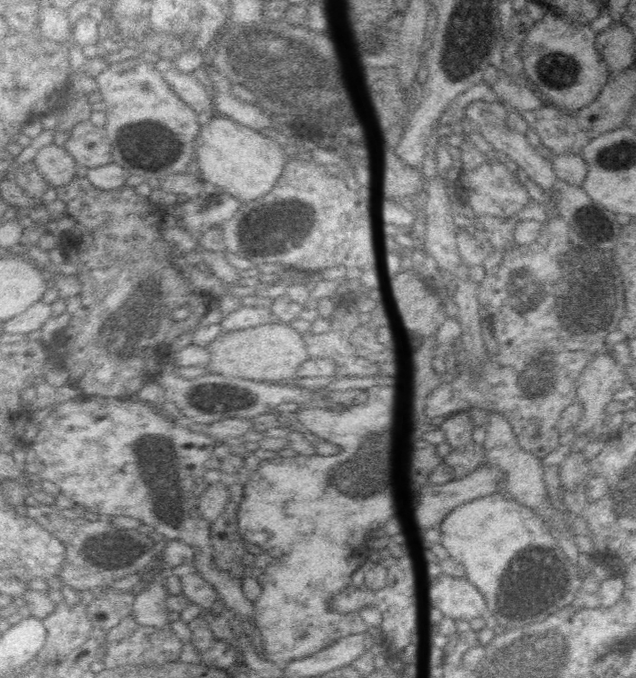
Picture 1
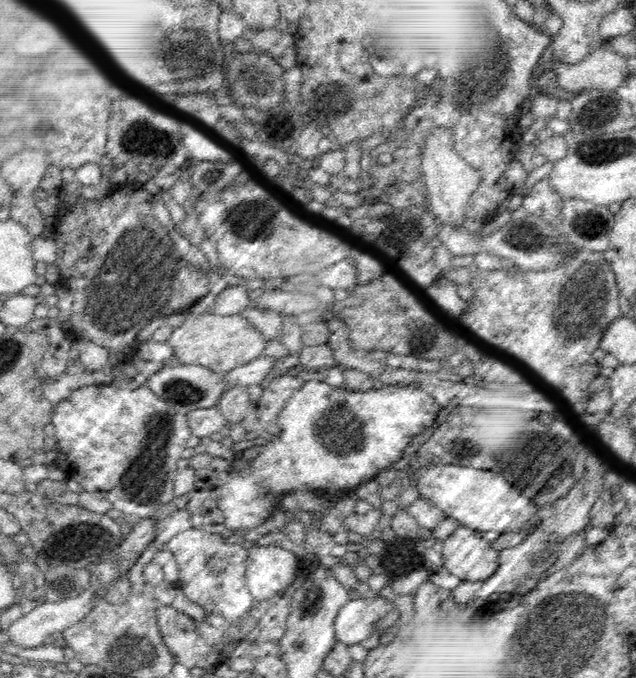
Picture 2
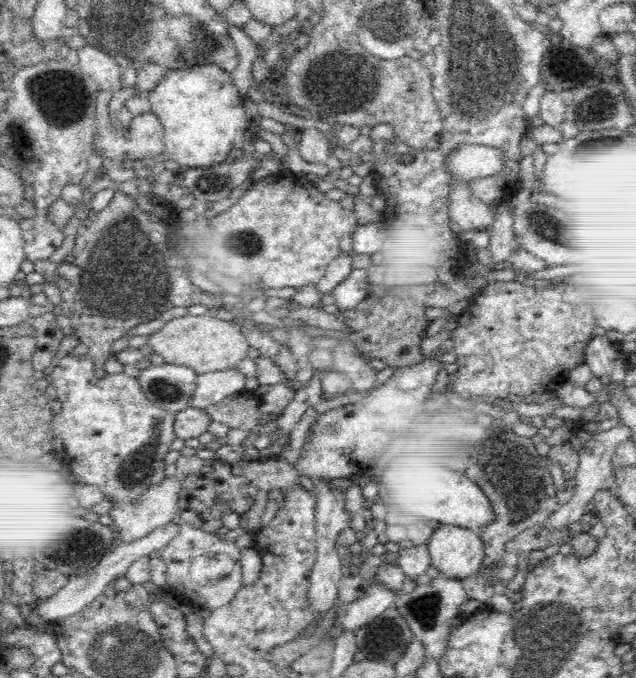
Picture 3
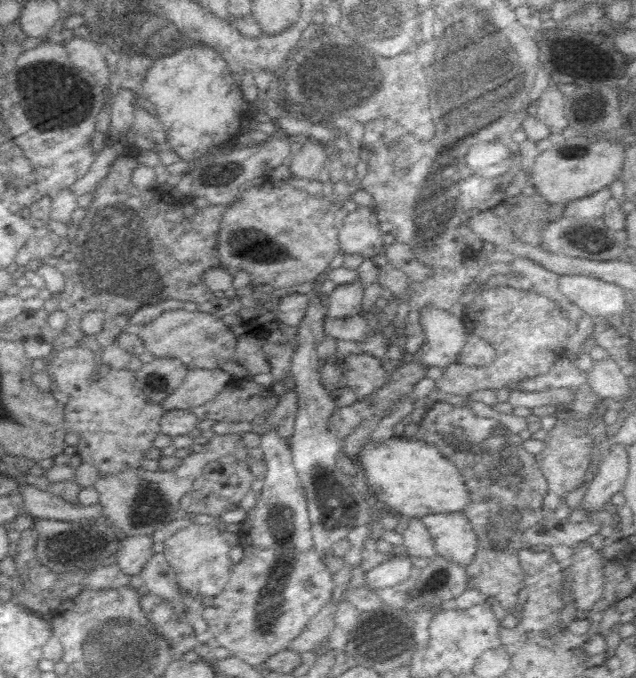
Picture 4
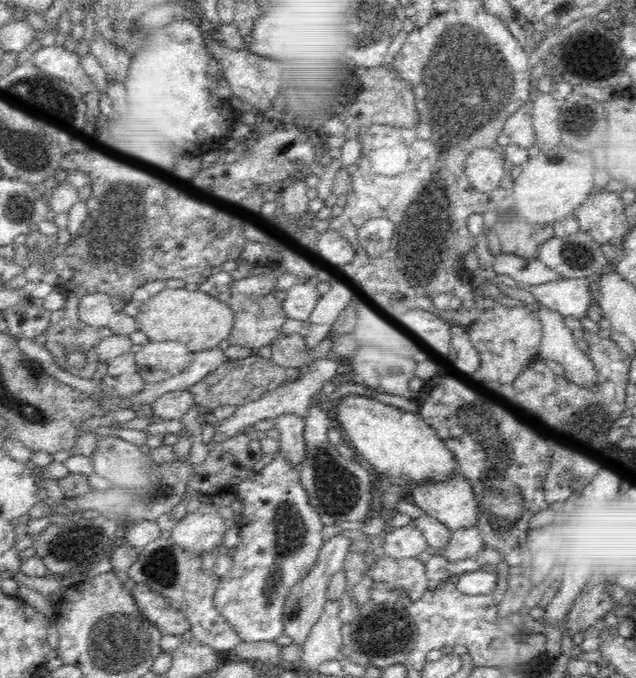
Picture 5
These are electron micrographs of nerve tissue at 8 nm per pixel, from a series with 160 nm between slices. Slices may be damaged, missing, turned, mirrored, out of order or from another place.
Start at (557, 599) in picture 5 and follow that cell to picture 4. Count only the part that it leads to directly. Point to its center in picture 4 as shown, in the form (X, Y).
(615, 469)

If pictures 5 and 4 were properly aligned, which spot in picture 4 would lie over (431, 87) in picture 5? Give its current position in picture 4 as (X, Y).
(437, 77)

